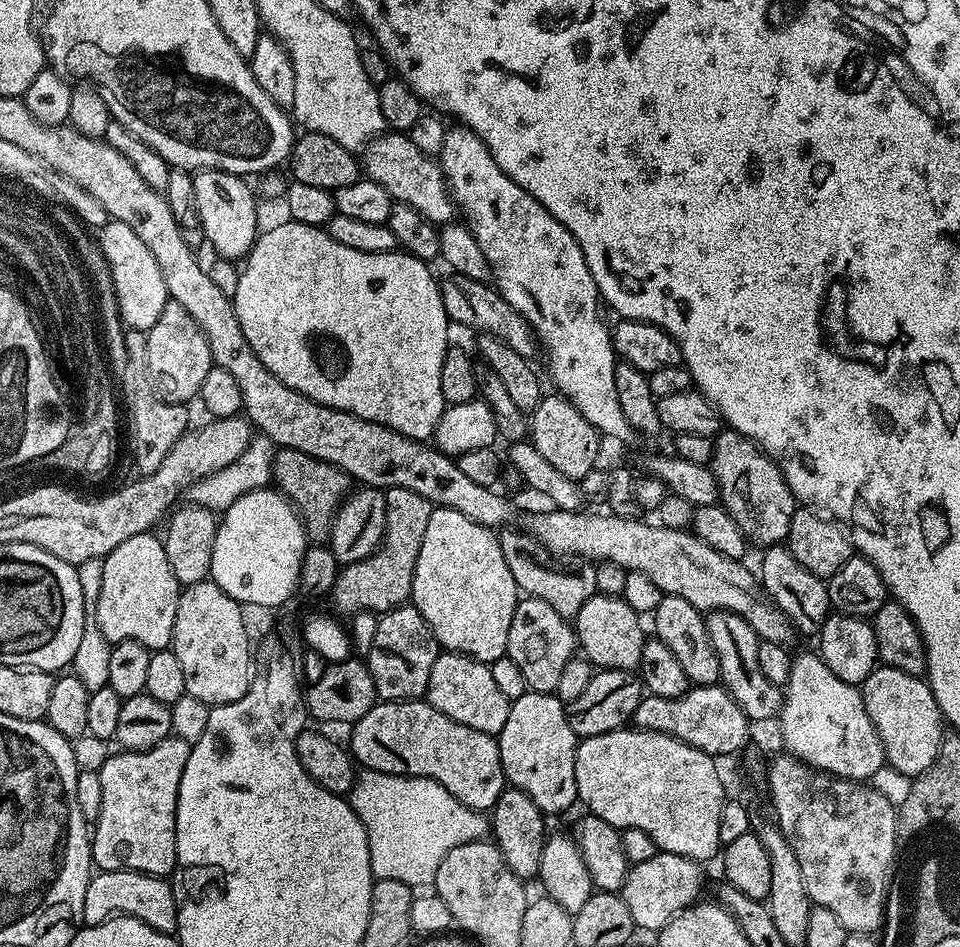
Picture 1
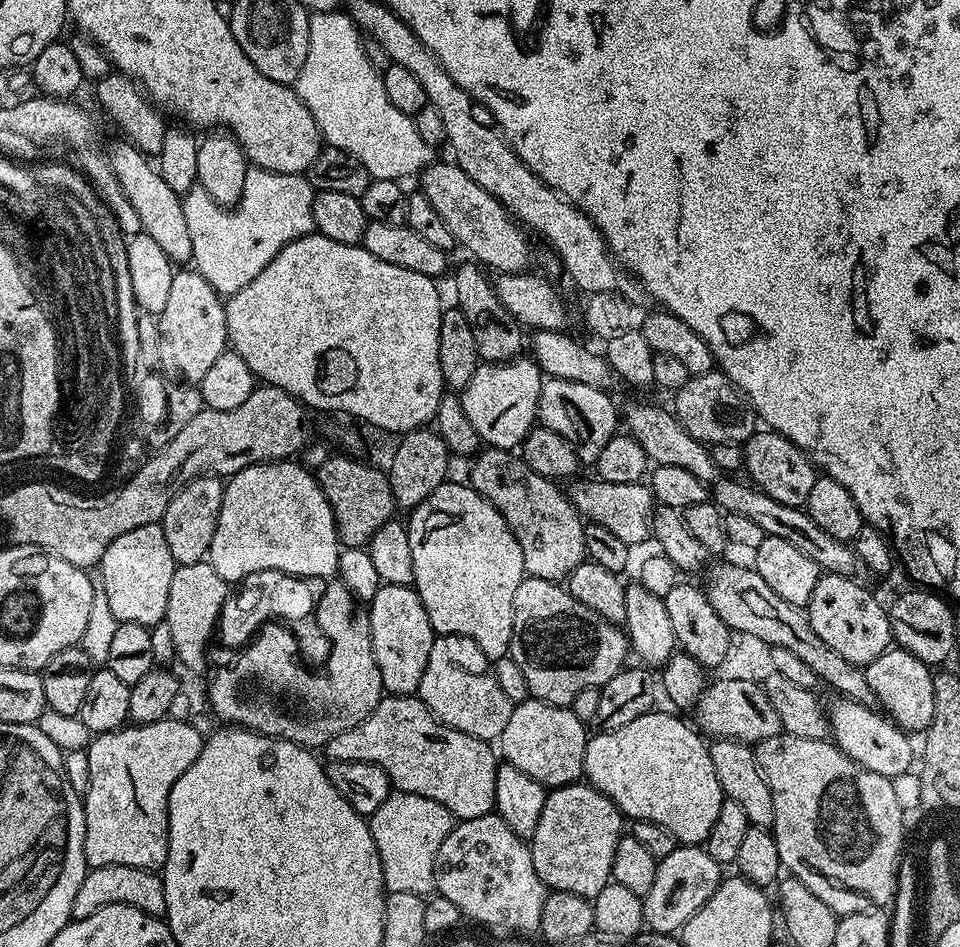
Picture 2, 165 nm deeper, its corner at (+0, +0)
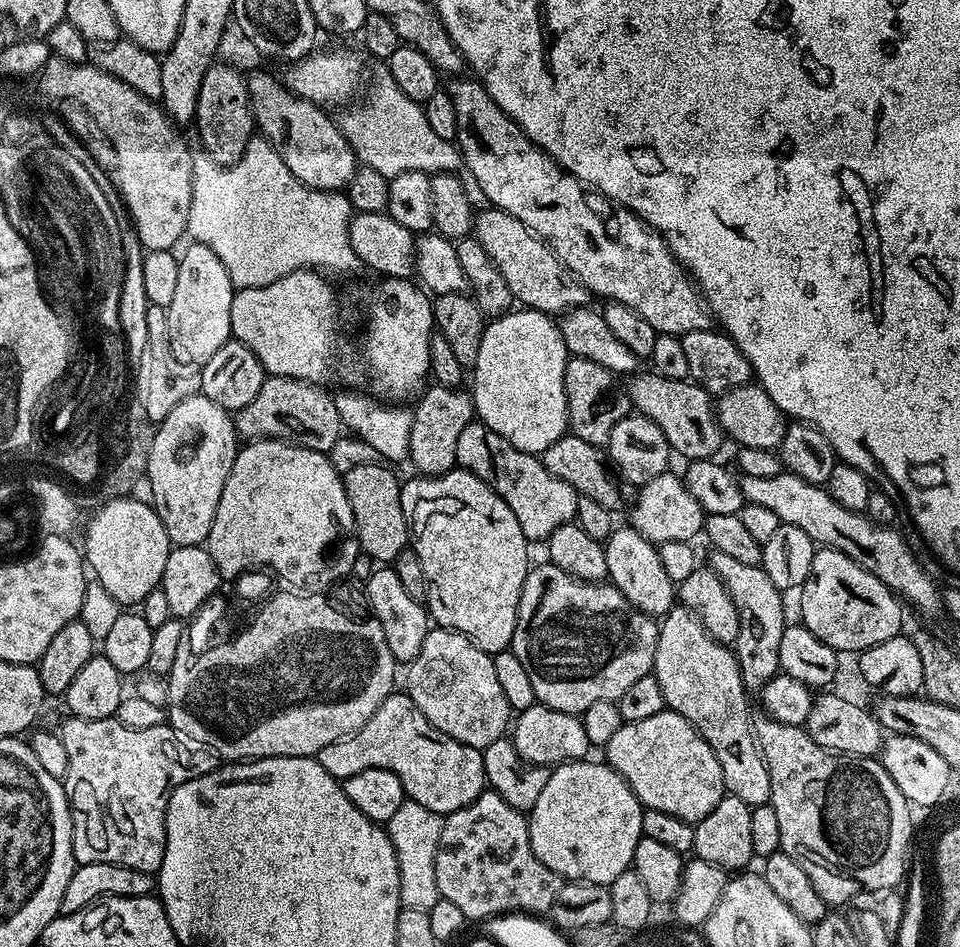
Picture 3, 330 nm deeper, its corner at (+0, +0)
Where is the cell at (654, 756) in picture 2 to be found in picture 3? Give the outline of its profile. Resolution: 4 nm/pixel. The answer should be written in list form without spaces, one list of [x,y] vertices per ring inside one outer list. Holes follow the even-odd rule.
[[[671,710],[653,714],[649,720],[620,728],[618,734],[610,738],[606,752],[606,763],[627,782],[630,790],[634,790],[645,808],[662,810],[662,814],[674,814],[674,818],[682,818],[693,826],[702,818],[706,818],[706,814],[710,814],[710,810],[714,810],[714,806],[718,806],[718,802],[726,794],[722,770],[713,757],[710,746],[701,736],[696,735],[695,728]]]

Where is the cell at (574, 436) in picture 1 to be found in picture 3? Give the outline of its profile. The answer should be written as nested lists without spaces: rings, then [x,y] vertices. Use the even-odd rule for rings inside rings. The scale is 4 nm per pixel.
[[[572,356],[564,371],[564,389],[571,435],[582,438],[582,442],[607,445],[610,430],[614,430],[614,426],[618,426],[620,419],[629,415],[632,408],[632,399],[628,397],[621,381],[606,370],[606,366],[598,366],[598,362],[590,362],[581,356]]]

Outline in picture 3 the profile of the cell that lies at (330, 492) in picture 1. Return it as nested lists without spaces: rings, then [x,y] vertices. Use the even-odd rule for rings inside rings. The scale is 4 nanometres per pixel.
[[[383,463],[360,465],[343,475],[361,553],[384,566],[391,565],[410,544],[410,520],[406,515],[406,501],[400,496],[402,480],[388,468],[391,467]]]

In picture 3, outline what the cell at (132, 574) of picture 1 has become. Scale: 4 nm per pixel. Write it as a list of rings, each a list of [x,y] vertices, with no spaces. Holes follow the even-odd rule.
[[[112,500],[104,504],[92,516],[88,524],[88,537],[82,543],[82,555],[87,567],[96,571],[94,580],[101,584],[122,606],[139,605],[156,588],[160,587],[162,570],[166,570],[166,558],[170,551],[166,526],[162,526],[162,518],[158,518],[151,503],[140,500]]]

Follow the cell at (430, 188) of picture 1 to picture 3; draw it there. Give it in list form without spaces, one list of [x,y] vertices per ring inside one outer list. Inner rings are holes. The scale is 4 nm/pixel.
[[[491,206],[485,209],[485,212],[475,213],[474,239],[480,243],[482,250],[486,250],[486,254],[490,254],[490,262],[494,262],[498,274],[506,278],[513,301],[520,303],[521,300],[525,309],[549,314],[563,314],[571,308],[582,308],[589,303],[590,293],[584,283],[561,264],[539,236],[502,209]]]

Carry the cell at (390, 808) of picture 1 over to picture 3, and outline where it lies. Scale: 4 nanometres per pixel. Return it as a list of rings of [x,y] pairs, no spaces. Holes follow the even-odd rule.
[[[407,798],[402,802],[402,806],[398,806],[394,818],[386,821],[386,831],[398,858],[401,908],[428,913],[440,901],[438,878],[434,878],[434,862],[438,854],[438,842],[442,838],[443,825],[443,816],[434,810],[426,810],[426,806],[418,806],[418,802]]]

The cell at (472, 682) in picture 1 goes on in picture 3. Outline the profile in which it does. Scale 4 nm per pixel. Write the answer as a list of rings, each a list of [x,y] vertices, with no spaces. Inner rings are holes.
[[[429,627],[426,642],[422,642],[422,650],[418,650],[418,658],[414,658],[411,664],[407,665],[406,672],[408,697],[412,699],[414,706],[418,706],[418,710],[422,710],[422,714],[426,714],[428,721],[439,732],[466,746],[474,746],[481,750],[490,746],[490,742],[505,739],[513,710],[506,702],[506,694],[502,694],[502,686],[494,671],[492,656],[483,652],[470,637],[449,628]]]

